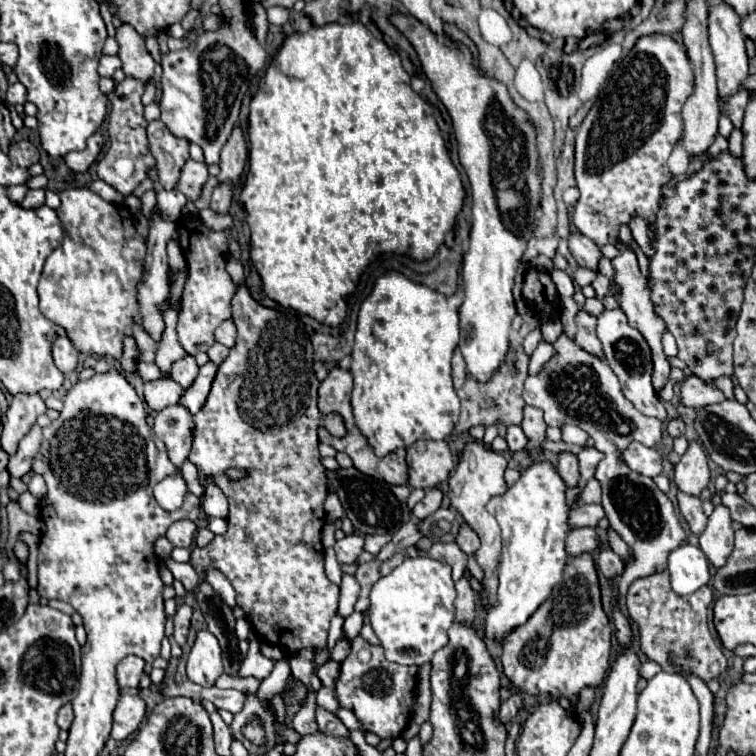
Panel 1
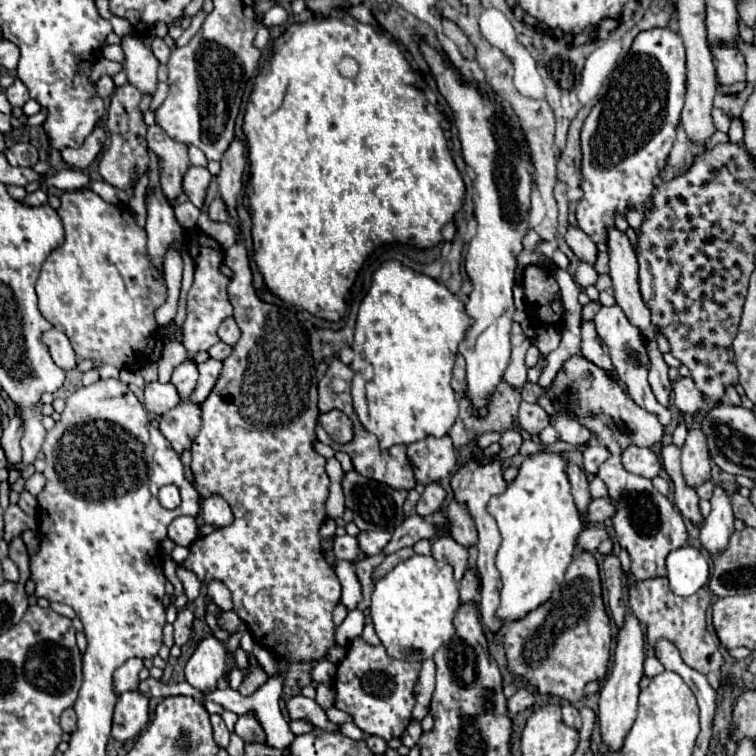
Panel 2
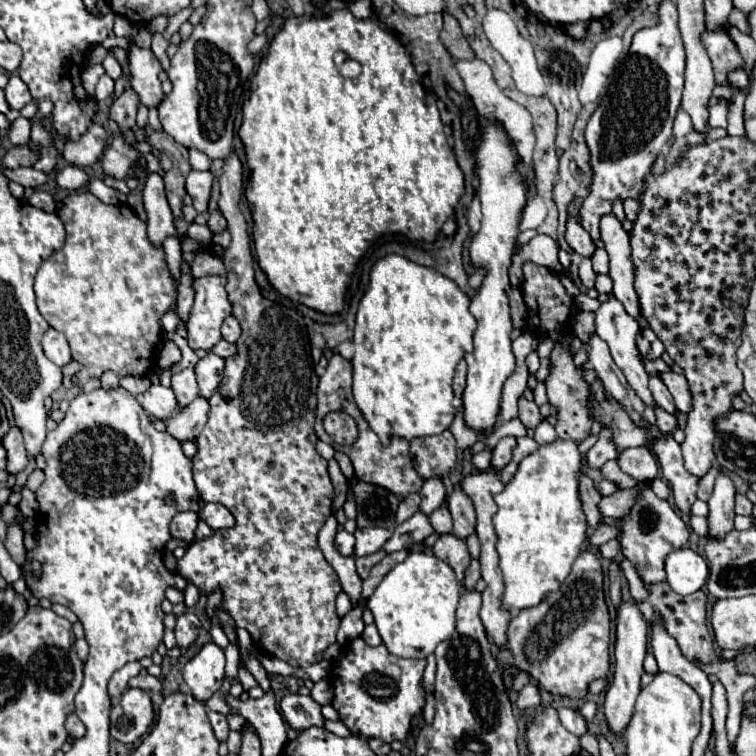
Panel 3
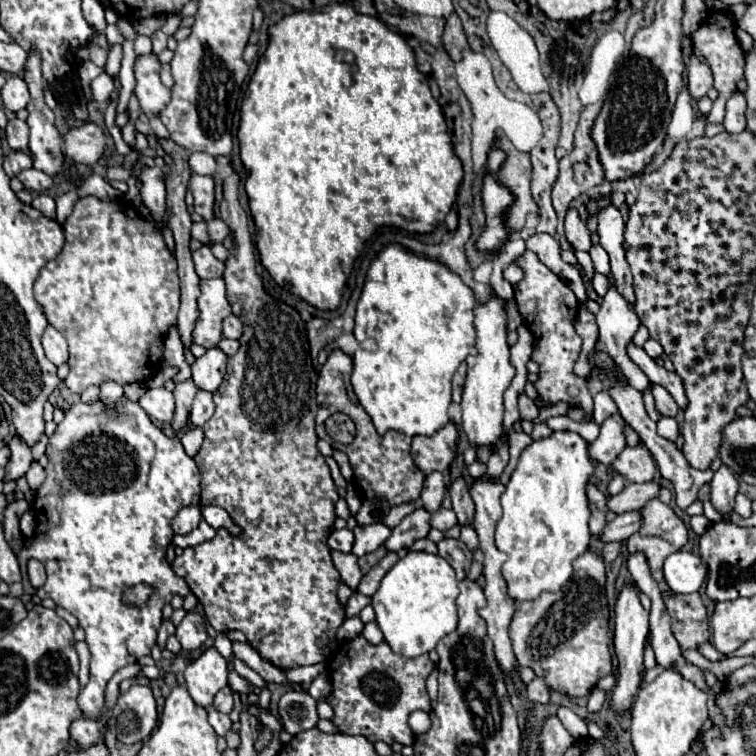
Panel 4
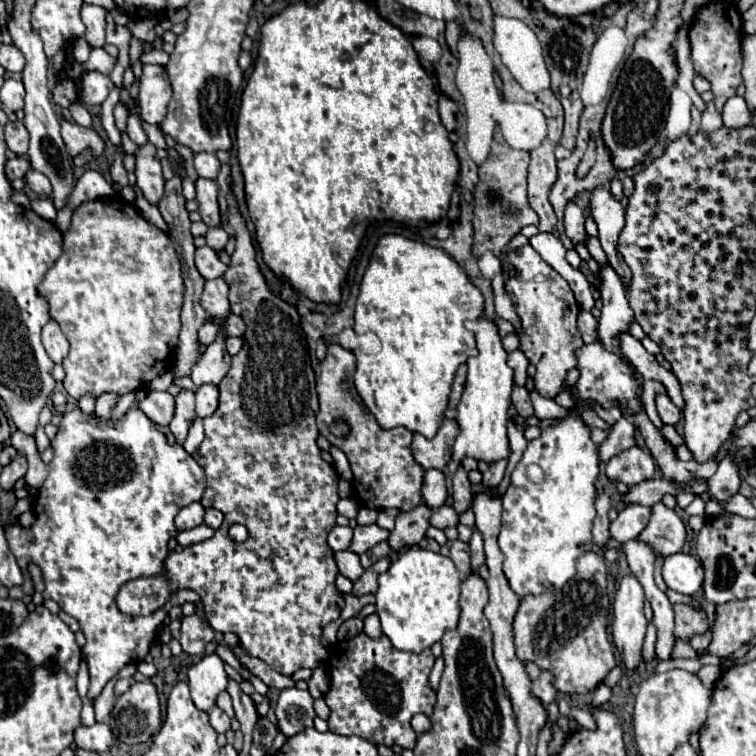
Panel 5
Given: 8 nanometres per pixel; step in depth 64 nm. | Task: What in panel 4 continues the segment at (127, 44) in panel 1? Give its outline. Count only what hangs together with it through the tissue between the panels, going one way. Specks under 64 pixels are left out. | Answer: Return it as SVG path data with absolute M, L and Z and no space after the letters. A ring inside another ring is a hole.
M154 54L140 56L134 64L136 72L136 96L140 100L142 112L148 118L160 114L160 110L170 102L170 90L160 82L160 62Z

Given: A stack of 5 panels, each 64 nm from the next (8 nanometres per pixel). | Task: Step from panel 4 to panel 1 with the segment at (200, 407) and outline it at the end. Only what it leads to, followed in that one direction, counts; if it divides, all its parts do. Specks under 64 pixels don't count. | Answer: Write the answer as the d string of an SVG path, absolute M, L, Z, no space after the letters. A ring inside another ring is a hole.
M182 404L164 408L162 412L156 414L154 432L160 440L164 440L170 460L180 468L192 444L192 432L194 432L192 412Z

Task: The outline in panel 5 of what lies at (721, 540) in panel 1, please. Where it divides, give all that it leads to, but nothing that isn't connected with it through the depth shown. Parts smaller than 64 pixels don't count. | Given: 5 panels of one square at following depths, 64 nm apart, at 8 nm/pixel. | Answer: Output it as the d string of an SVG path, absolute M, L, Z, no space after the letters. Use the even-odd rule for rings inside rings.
M730 454L720 460L718 472L710 478L710 494L718 500L730 500L740 488L740 474Z

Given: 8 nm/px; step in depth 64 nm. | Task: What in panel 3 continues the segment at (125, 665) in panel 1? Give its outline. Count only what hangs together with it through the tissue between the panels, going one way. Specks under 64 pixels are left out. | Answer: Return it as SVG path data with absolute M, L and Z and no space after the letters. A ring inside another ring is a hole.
M130 662L130 664L126 664L126 666L122 666L120 670L114 672L114 676L108 682L108 694L112 698L112 704L116 704L122 698L124 688L128 688L128 680L138 676L140 670L142 670L140 662Z

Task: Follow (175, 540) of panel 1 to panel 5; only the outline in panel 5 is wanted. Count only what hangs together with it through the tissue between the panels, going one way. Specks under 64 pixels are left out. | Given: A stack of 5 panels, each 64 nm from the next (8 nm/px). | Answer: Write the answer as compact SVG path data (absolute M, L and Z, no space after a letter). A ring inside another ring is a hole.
M192 502L190 506L182 508L176 516L176 528L182 532L182 530L190 530L190 528L196 528L204 522L204 506L200 502Z

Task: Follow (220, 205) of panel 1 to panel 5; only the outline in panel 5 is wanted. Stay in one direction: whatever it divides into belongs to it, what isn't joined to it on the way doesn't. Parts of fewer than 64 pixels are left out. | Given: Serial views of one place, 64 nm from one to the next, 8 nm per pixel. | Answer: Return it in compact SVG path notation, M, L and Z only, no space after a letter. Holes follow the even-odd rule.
M208 228L208 232L206 232L206 242L208 242L208 246L210 246L212 250L222 252L224 246L226 246L226 242L228 242L228 234L226 234L224 228Z

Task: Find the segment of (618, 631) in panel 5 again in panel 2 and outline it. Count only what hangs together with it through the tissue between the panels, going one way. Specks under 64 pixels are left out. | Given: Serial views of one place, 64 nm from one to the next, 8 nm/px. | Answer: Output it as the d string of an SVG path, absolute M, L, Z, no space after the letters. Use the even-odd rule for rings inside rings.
M626 612L624 624L618 632L618 646L614 650L614 666L612 666L608 680L604 682L604 686L600 690L600 728L602 728L602 738L608 746L608 750L622 748L626 732L634 724L636 704L638 704L638 694L640 694L638 684L640 684L640 678L644 676L642 674L644 642L646 642L646 638L644 638L640 620L632 612Z

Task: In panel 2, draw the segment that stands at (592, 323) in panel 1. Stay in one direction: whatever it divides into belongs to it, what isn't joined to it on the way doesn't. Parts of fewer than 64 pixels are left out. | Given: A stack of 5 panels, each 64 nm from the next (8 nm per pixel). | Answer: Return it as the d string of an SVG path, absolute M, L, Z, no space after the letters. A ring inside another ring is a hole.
M582 322L582 356L584 356L586 360L590 360L592 364L596 364L598 368L602 368L602 370L624 390L624 394L628 394L626 384L618 378L618 374L616 374L616 370L614 370L614 366L612 366L612 362L610 362L608 348L606 348L604 342L598 338L592 322Z

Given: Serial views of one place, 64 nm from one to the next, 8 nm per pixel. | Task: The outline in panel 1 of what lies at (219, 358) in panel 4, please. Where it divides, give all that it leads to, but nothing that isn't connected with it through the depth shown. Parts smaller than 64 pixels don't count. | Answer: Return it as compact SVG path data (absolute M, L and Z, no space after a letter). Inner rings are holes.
M214 362L204 364L204 366L200 368L194 384L184 392L180 404L186 406L192 414L196 414L196 412L202 408L202 404L206 402L206 396L208 396L208 392L210 392L212 382L214 382L216 370L218 370L218 364L214 364Z

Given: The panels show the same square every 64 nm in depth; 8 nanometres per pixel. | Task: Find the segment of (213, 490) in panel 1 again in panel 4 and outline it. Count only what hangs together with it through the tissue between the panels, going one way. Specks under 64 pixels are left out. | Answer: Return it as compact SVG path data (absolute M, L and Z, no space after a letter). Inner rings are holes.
M204 506L202 508L202 518L212 526L212 528L230 528L234 522L230 520L228 512L218 506Z

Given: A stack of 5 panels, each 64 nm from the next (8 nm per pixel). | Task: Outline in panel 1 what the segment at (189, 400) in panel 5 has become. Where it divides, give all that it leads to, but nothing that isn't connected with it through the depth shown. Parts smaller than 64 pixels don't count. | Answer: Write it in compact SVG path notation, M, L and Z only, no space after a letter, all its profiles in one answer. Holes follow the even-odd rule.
M186 356L186 358L178 360L178 362L174 362L170 378L172 378L174 382L178 382L178 384L186 390L186 388L190 388L192 382L196 380L196 374L198 374L198 364L196 364L196 360L194 360L192 356Z

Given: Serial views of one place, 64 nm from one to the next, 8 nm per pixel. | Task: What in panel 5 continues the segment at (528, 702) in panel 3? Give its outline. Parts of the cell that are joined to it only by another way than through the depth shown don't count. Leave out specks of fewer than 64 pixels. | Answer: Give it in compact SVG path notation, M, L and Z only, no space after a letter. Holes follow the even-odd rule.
M544 670L534 682L532 682L532 692L534 696L538 696L544 704L550 704L552 700L556 700L558 690L554 688L554 674Z

